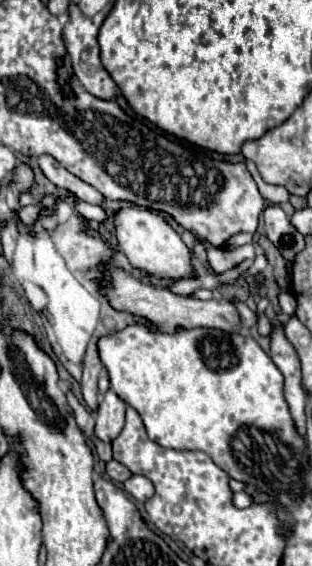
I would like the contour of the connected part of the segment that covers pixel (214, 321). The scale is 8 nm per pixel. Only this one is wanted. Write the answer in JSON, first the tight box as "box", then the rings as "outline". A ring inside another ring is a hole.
{"box":[104,268,242,332],"outline":[[[108,268],[106,270],[112,288],[104,290],[110,304],[116,310],[128,310],[134,312],[146,320],[150,320],[152,324],[156,324],[162,332],[172,332],[172,328],[196,328],[196,326],[204,326],[204,328],[218,328],[224,332],[238,332],[242,328],[240,324],[240,314],[234,306],[234,302],[226,302],[226,300],[198,300],[192,296],[178,296],[172,294],[170,290],[164,288],[152,288],[146,282],[140,282],[138,278],[126,274],[122,268]]]}

